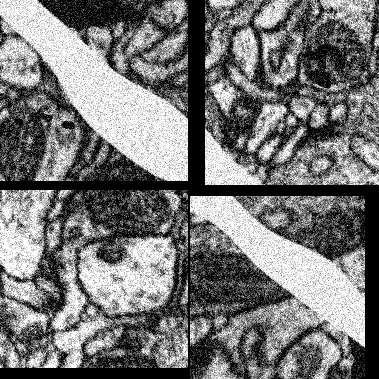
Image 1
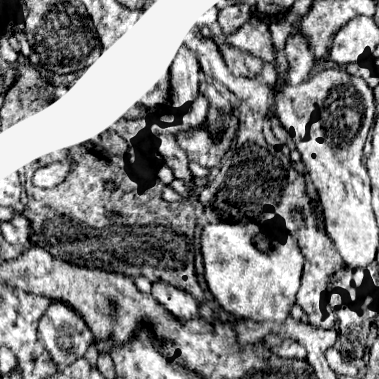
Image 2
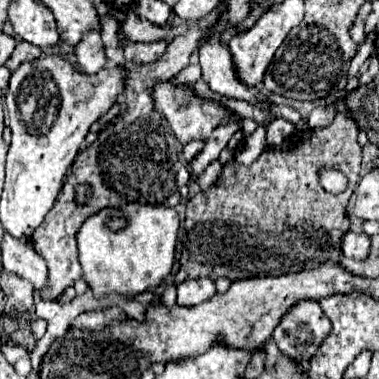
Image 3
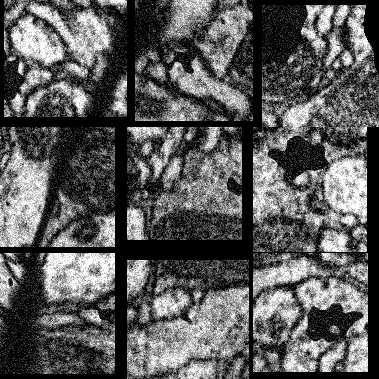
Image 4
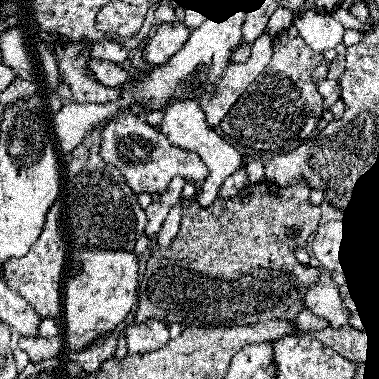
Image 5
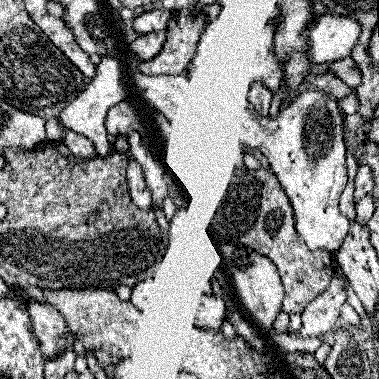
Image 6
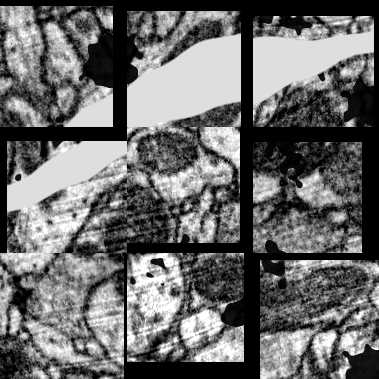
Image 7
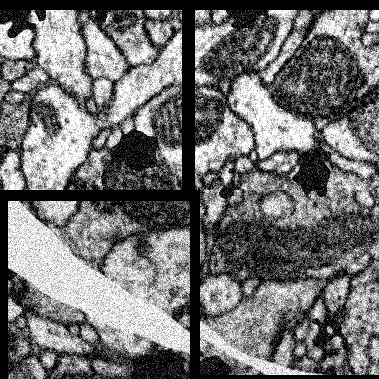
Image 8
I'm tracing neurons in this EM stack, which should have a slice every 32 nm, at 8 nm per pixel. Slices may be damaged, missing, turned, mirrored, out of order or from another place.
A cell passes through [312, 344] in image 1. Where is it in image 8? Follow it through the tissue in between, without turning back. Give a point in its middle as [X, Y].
[337, 291]

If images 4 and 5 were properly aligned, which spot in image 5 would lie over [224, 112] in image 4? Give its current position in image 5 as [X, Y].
[208, 164]

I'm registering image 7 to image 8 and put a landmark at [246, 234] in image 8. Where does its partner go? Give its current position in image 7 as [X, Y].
[223, 269]

